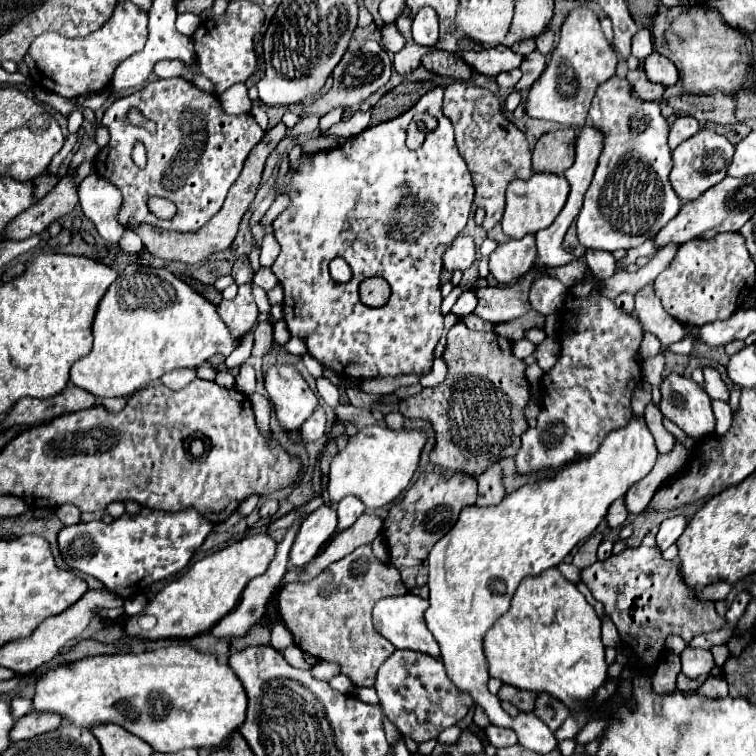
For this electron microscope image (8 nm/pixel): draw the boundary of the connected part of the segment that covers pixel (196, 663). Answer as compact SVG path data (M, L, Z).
M171 645L145 653L97 655L59 665L45 671L33 695L35 711L59 713L69 723L93 727L99 723L117 723L135 737L149 743L159 753L177 753L181 749L201 749L221 745L247 717L247 693L237 675L227 663L221 663L211 653L201 653L189 645Z

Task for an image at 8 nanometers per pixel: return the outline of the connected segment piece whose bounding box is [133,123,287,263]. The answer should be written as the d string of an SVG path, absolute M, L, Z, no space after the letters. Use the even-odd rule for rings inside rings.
M277 123L273 129L269 129L265 133L265 137L261 139L259 147L255 147L255 151L251 151L251 155L247 157L247 163L239 175L239 179L231 185L229 189L229 197L225 199L221 211L203 227L203 229L197 229L197 231L191 231L191 233L179 233L179 231L165 231L165 229L157 229L157 227L151 227L151 225L139 225L135 227L133 231L143 239L143 245L145 249L155 255L155 257L161 257L165 261L181 261L181 263L199 263L203 259L207 259L211 253L215 251L225 251L235 235L237 235L237 229L239 229L239 223L241 223L241 217L245 215L245 211L249 209L249 205L253 203L255 199L255 193L259 189L259 183L261 183L261 173L263 173L263 167L265 167L265 161L269 157L269 153L277 147L277 143L285 137L285 131L287 127L283 123Z

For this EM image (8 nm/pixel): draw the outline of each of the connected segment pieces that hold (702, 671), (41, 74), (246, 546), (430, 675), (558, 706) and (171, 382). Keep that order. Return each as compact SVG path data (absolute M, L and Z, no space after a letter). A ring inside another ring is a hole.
M685 649L681 653L681 663L683 663L683 673L687 677L699 677L699 675L709 675L711 669L715 667L713 655L709 649Z
M131 1L115 7L111 19L87 37L67 39L55 33L39 35L31 47L25 63L29 65L33 81L57 95L85 95L101 91L109 85L113 71L121 61L145 47L147 39L147 13Z
M249 535L243 541L223 547L215 551L213 555L203 557L193 567L189 567L179 579L173 579L169 585L165 585L153 601L145 607L143 613L155 615L157 625L154 627L154 617L129 617L125 623L125 635L127 637L139 637L139 639L163 639L163 637L183 637L191 639L199 633L209 631L219 619L223 619L239 601L241 591L245 585L257 577L263 575L275 557L277 541L267 535ZM152 621L152 622L148 622ZM144 630L144 631L143 631Z
M395 651L379 667L375 689L389 721L417 743L435 739L443 729L463 719L473 705L469 695L459 695L459 691L455 691L455 685L445 675L441 659L419 651Z
M545 693L537 695L533 713L535 713L551 731L557 731L557 729L563 725L563 721L567 719L567 715L569 715L567 707L565 707L561 701L557 701L557 699L553 699L553 697L545 695Z
M177 369L177 371L165 373L161 377L161 383L169 389L183 389L193 377L195 377L195 369Z

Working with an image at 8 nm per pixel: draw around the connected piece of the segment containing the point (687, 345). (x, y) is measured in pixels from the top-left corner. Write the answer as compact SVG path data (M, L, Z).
M686 336L682 341L667 346L665 350L688 355L695 349L695 345L697 345L697 341L691 336Z

